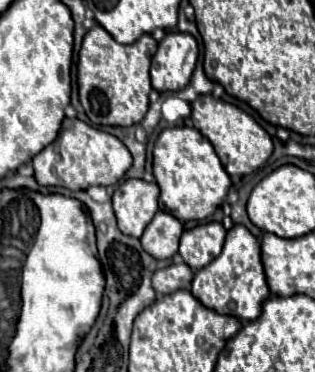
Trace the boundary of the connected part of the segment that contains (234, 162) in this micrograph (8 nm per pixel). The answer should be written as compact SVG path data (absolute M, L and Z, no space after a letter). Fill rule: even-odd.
M199 95L193 101L191 109L193 109L193 113L191 113L193 127L211 141L225 171L231 177L253 173L273 153L273 141L271 141L269 133L251 115L247 115L243 109L239 109L231 103L225 103L221 99L215 99L213 95Z

